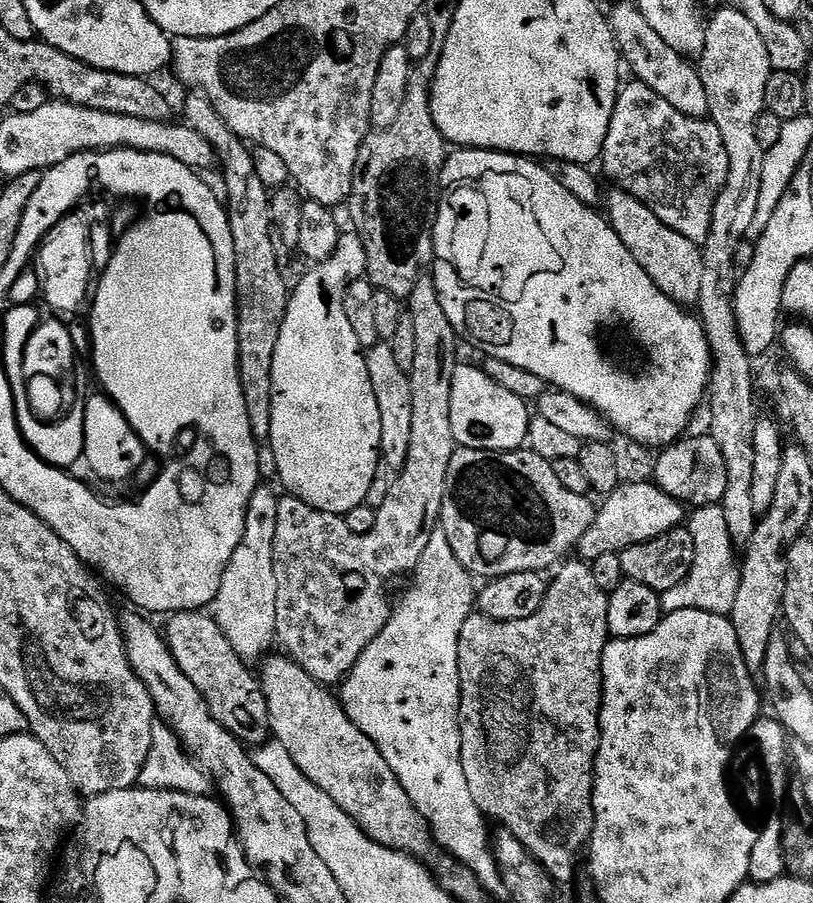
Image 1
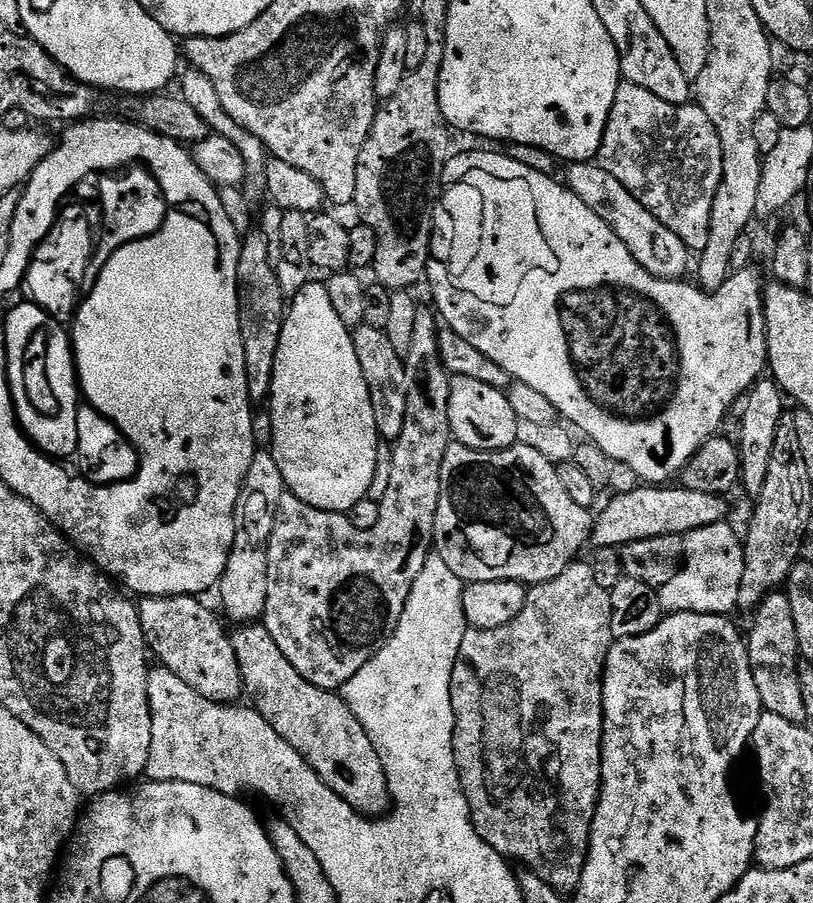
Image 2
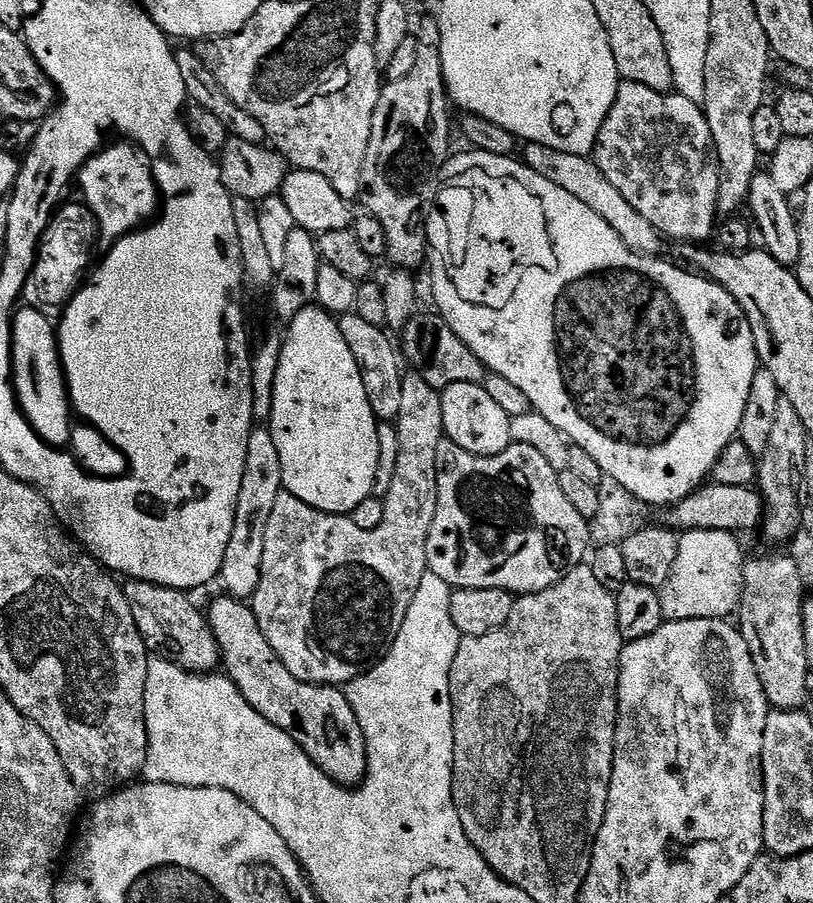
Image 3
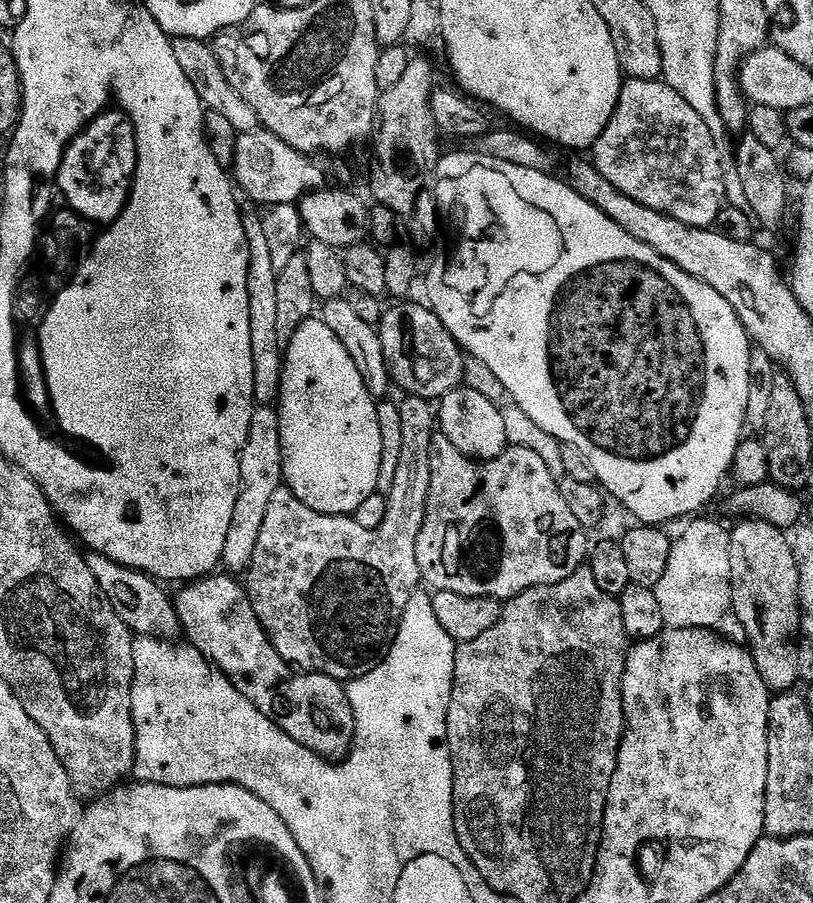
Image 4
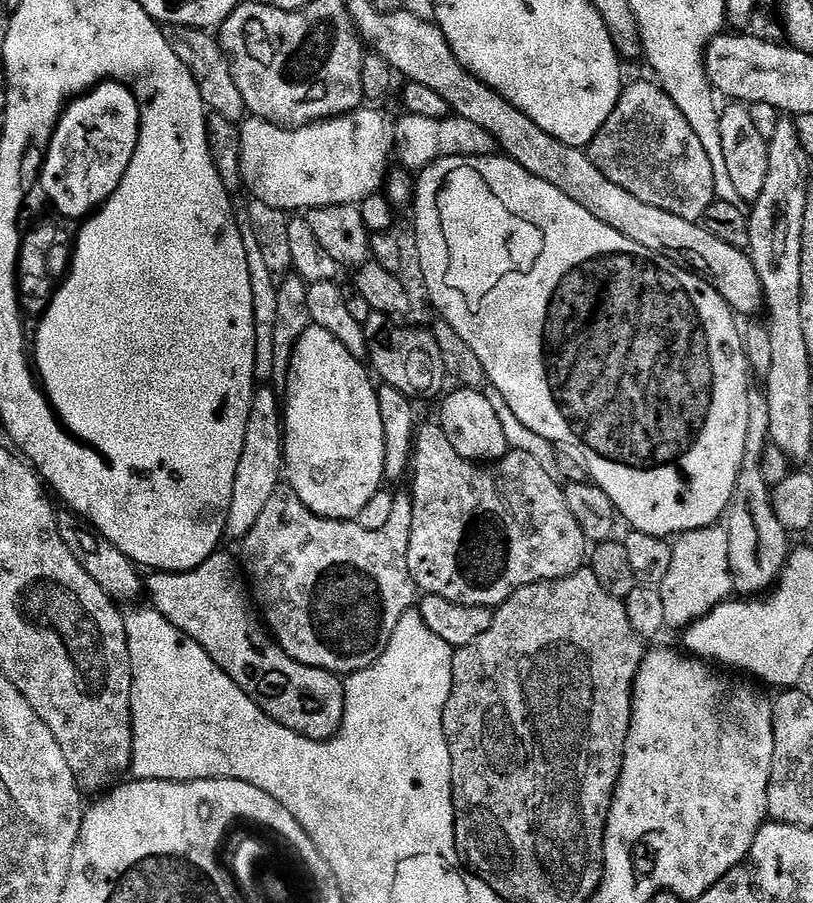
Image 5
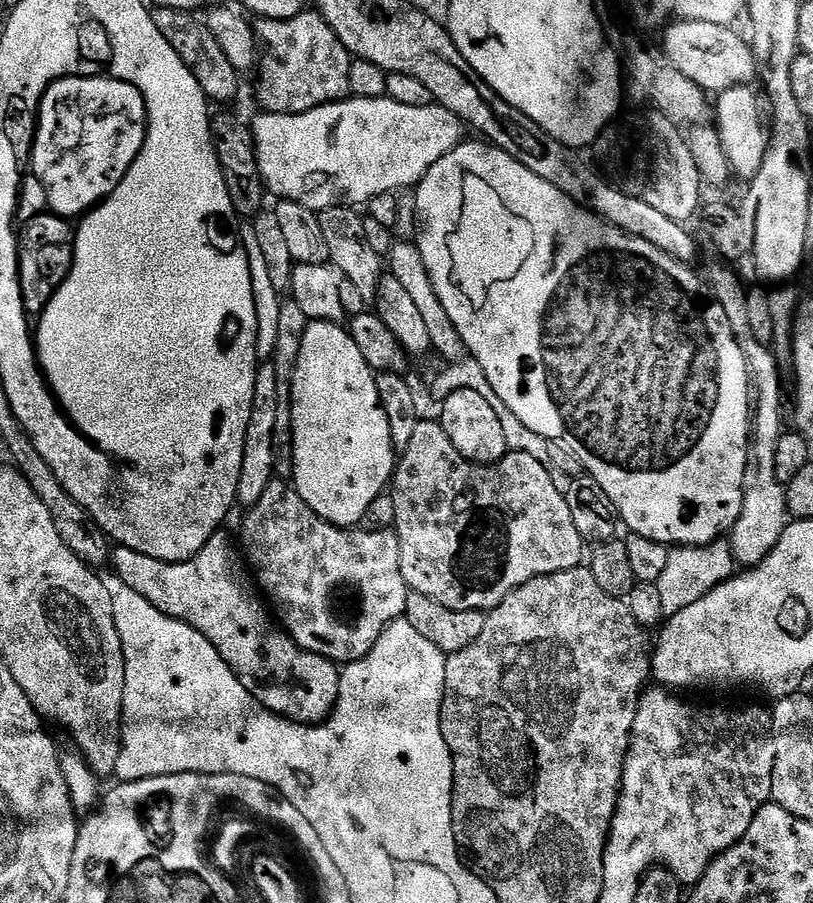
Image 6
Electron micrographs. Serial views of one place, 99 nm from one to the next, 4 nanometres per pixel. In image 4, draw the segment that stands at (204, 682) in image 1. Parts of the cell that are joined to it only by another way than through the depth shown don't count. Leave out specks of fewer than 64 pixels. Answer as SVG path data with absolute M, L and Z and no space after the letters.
M89 551L87 558L90 572L98 578L100 589L107 594L109 600L122 605L124 621L137 637L154 636L162 640L172 640L181 634L182 623L176 612L175 599L171 595L168 597L153 577L136 568L122 566L94 551Z

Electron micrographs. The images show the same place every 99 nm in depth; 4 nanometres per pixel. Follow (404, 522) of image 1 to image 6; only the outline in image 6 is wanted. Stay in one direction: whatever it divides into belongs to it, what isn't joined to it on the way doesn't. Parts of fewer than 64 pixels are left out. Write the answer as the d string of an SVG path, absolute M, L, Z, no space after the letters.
M279 478L272 479L270 486L266 486L266 494L262 494L262 498L258 498L258 502L251 505L247 509L247 512L248 517L245 518L244 525L240 528L240 540L244 543L244 552L242 548L243 559L244 556L248 559L246 561L247 567L254 577L259 591L263 593L267 603L274 609L275 619L279 621L283 631L292 637L292 641L299 648L307 652L313 652L319 656L324 656L337 666L353 664L354 661L360 660L366 654L370 654L370 650L374 650L378 638L382 638L382 630L386 630L386 626L390 626L390 622L394 622L403 617L404 611L406 610L406 598L410 589L407 582L402 578L402 562L398 554L398 538L396 537L395 531L365 532L363 530L337 528L335 524L328 523L328 521L320 517L314 510L310 510L310 506L306 506L306 502L298 495L295 487L291 483Z

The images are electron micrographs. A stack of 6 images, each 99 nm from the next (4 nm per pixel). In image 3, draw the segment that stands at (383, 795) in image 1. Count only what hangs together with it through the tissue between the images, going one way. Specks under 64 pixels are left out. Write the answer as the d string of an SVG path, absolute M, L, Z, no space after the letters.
M220 594L220 597L213 602L209 608L206 608L206 615L208 618L208 625L212 627L214 638L220 647L220 658L222 661L223 671L226 673L228 679L233 680L238 686L238 690L246 698L246 702L250 702L250 706L254 706L254 710L258 710L258 714L262 714L262 718L266 718L270 722L277 724L279 728L286 734L290 734L290 738L294 738L294 742L298 742L298 746L302 746L302 750L316 763L317 766L332 779L335 784L342 784L345 786L359 786L363 784L365 776L368 774L368 742L364 739L364 731L358 722L358 718L354 714L354 710L350 706L347 695L339 687L336 686L321 686L318 684L307 684L298 678L294 678L294 674L290 674L290 670L286 670L286 666L278 658L278 654L274 654L274 650L270 646L270 642L266 642L266 634L262 634L262 630L258 626L258 618L254 618L251 607L245 601L236 599L235 596L227 594Z

